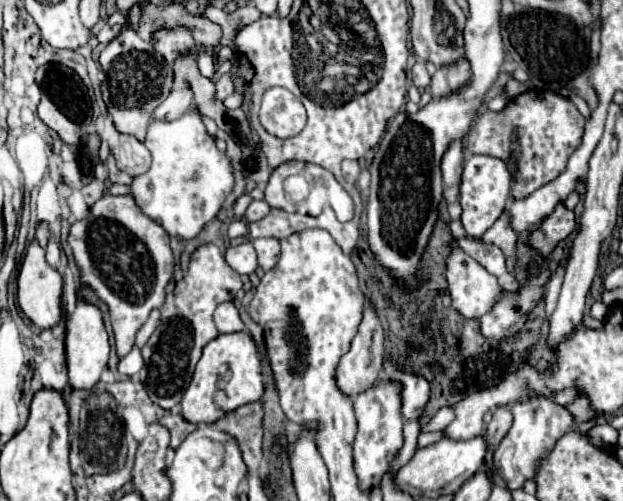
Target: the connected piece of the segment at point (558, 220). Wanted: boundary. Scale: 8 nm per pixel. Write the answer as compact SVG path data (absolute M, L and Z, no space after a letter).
M558 202L554 212L542 218L540 228L532 228L526 242L532 250L536 250L546 260L552 254L552 250L558 246L558 242L568 238L574 230L576 230L574 212L568 210L564 202Z

